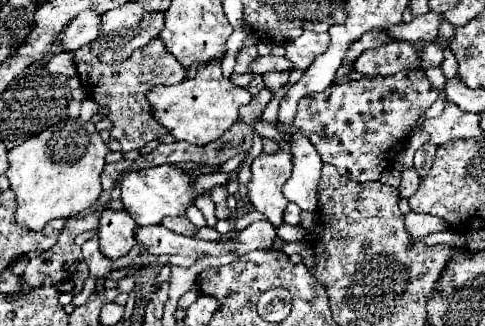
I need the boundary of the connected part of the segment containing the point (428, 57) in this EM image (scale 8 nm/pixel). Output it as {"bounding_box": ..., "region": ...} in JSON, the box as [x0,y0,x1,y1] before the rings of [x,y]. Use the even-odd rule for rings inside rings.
{"bounding_box":[418,42,444,68],"region":[[[426,42],[424,48],[418,50],[420,52],[420,60],[422,60],[422,68],[428,68],[428,64],[442,64],[444,54],[442,48],[434,42]]]}

